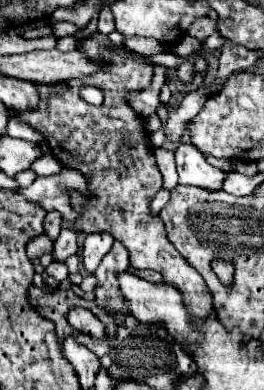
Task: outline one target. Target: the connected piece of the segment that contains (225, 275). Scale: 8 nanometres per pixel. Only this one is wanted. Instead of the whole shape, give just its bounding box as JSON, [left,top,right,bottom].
[213,258,235,286]

